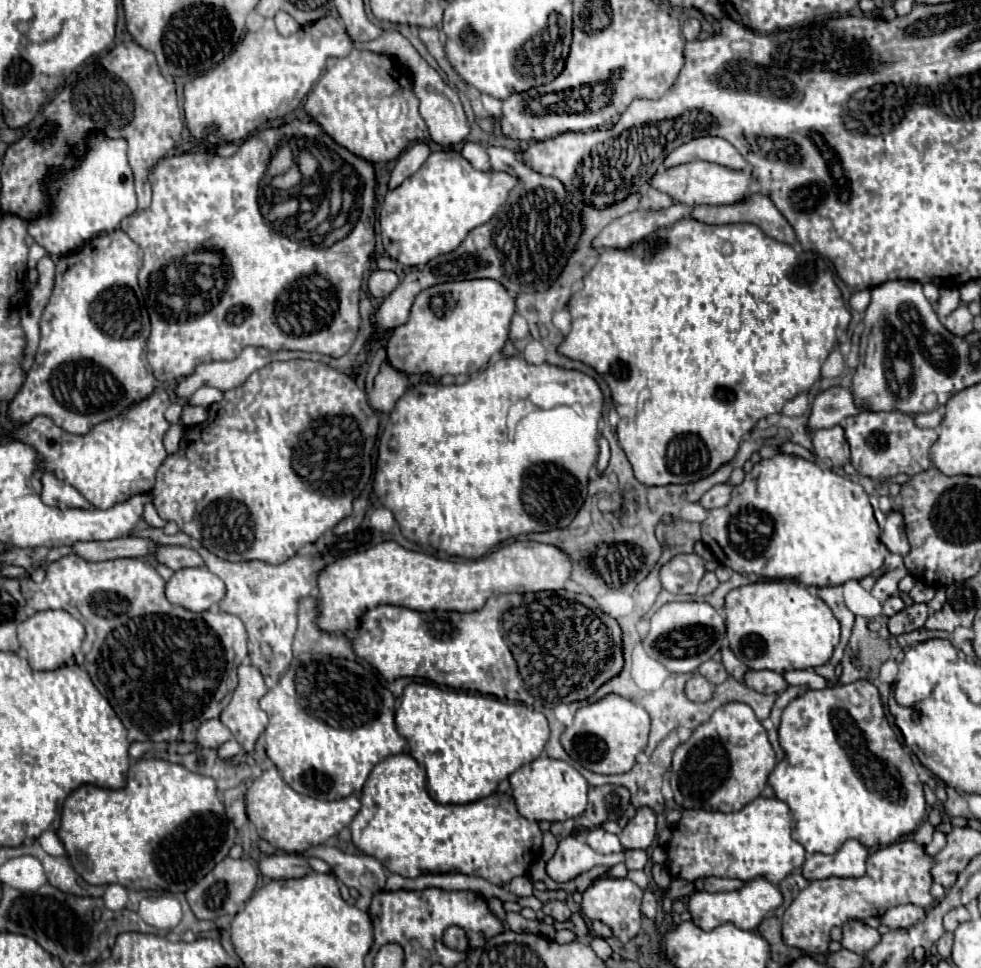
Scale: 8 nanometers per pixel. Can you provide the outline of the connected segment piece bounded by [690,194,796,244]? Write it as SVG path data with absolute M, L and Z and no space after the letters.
M752 194L746 202L724 204L724 206L696 206L690 214L692 218L706 224L730 224L730 222L750 222L760 226L768 236L794 244L794 228L786 222L774 202L764 194Z

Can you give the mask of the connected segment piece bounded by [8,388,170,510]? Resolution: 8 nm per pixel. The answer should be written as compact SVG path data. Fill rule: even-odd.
M156 388L148 398L140 400L116 418L100 422L84 436L64 432L46 416L36 416L22 428L8 430L8 436L38 450L42 456L40 472L52 472L58 480L74 486L94 508L108 510L134 494L146 494L152 490L156 470L168 456L162 444L162 438L170 428L164 418L168 406L170 396L164 388Z

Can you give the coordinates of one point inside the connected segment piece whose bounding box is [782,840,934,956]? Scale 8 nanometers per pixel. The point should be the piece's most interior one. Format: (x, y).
(899, 874)

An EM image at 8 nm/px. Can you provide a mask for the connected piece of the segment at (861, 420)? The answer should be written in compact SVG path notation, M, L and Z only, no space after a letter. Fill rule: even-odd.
M860 412L842 422L846 432L850 450L852 450L852 466L874 480L886 480L898 474L918 474L930 468L928 450L936 442L936 430L918 428L914 418L902 412Z

